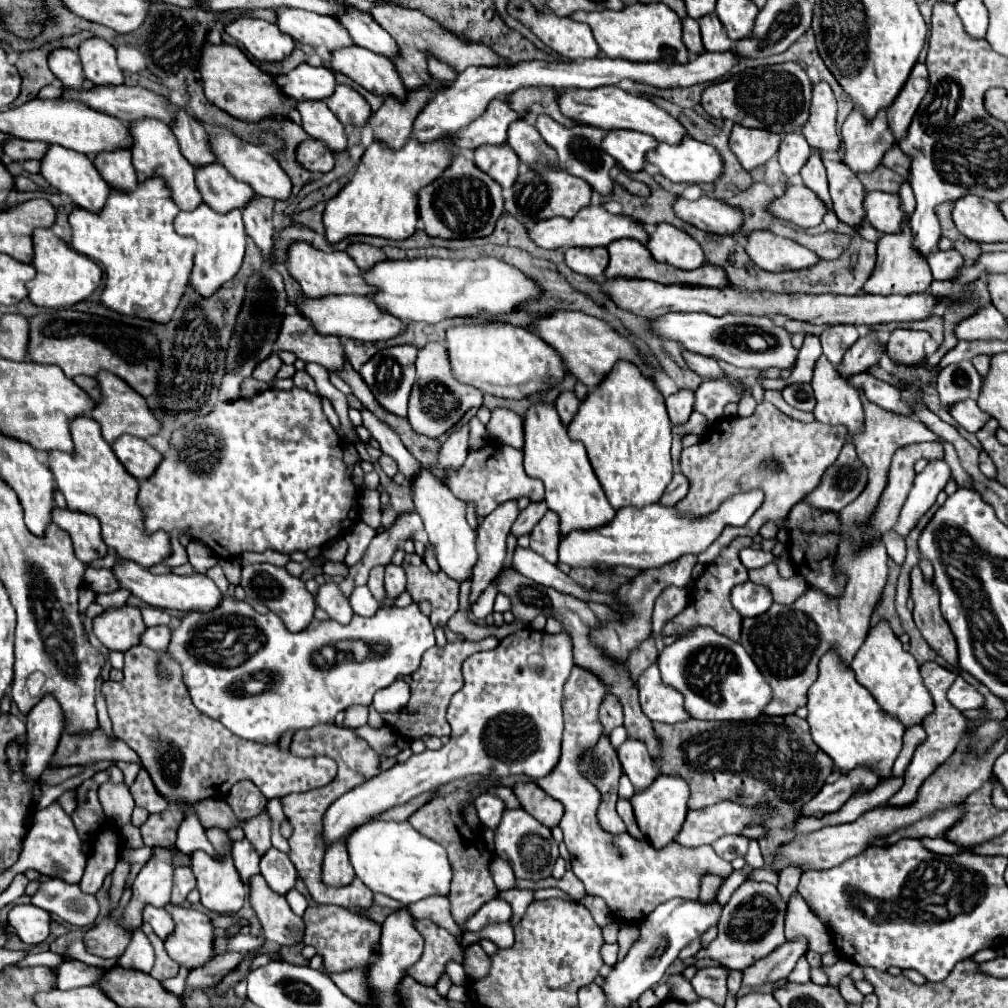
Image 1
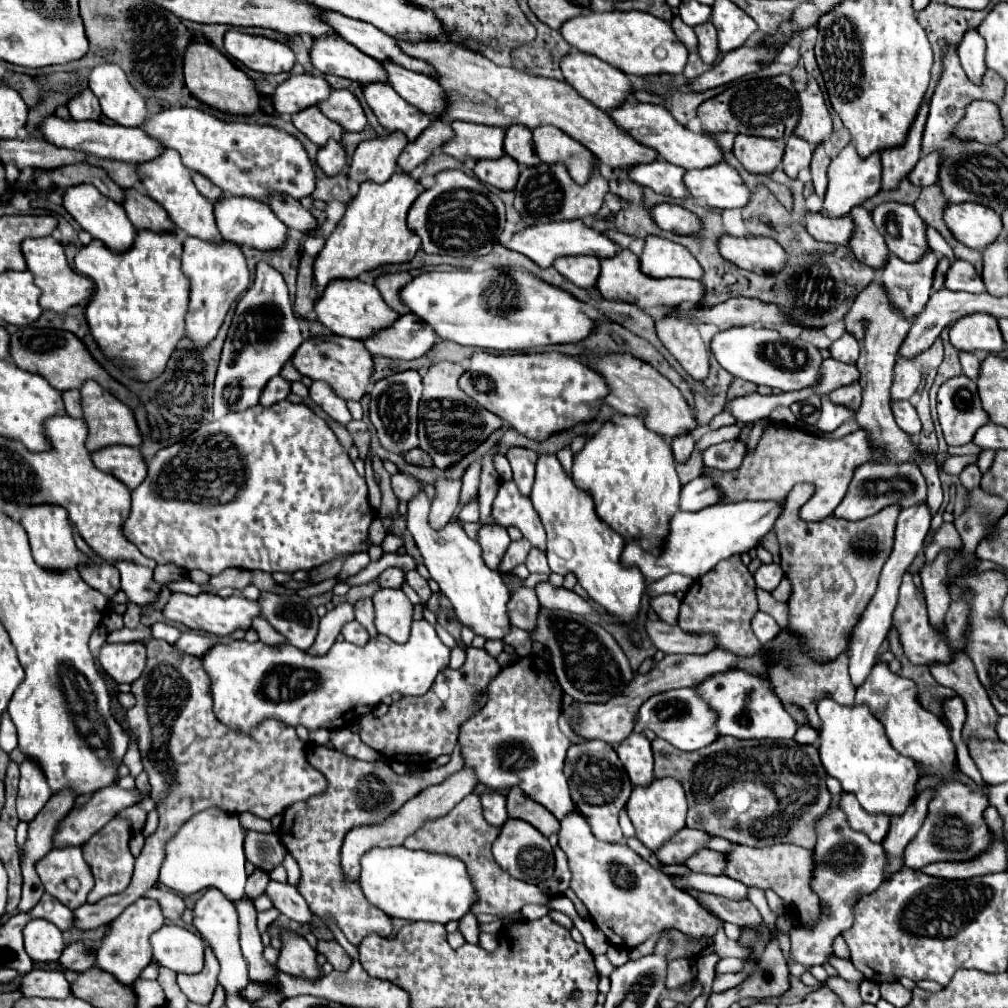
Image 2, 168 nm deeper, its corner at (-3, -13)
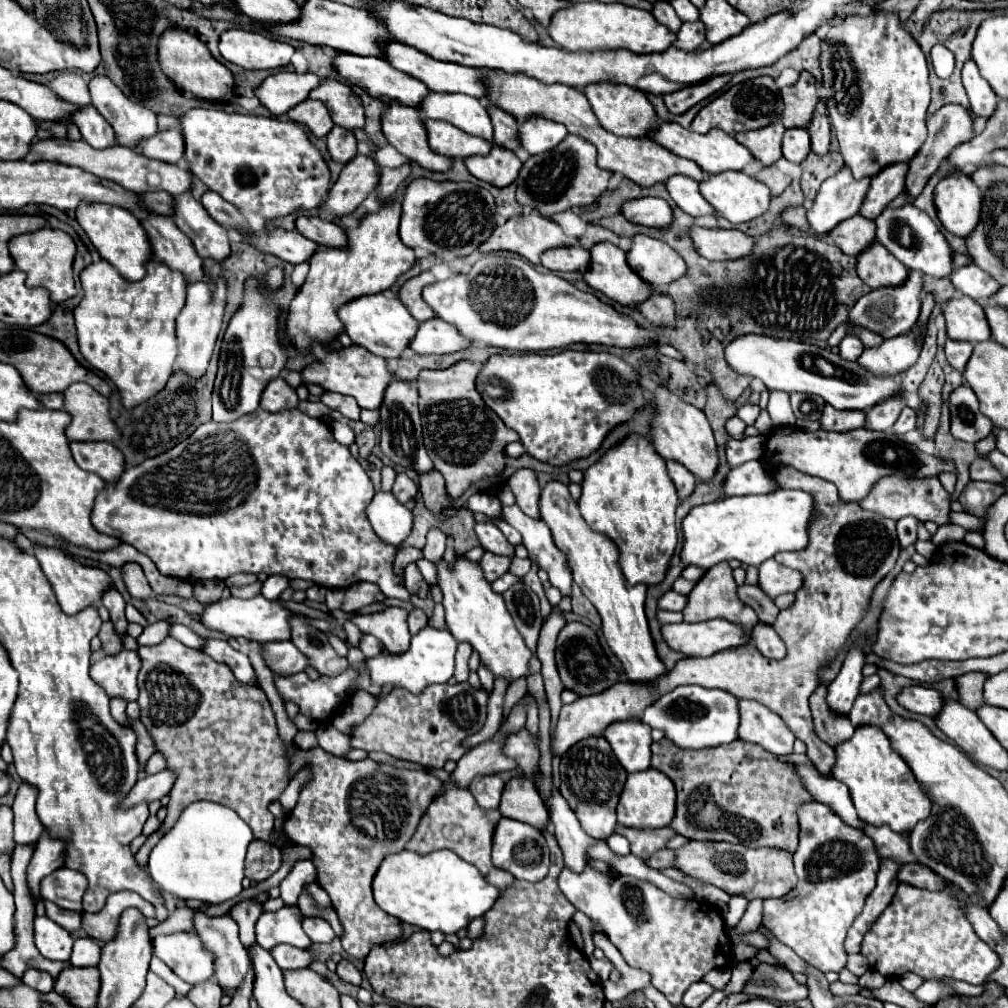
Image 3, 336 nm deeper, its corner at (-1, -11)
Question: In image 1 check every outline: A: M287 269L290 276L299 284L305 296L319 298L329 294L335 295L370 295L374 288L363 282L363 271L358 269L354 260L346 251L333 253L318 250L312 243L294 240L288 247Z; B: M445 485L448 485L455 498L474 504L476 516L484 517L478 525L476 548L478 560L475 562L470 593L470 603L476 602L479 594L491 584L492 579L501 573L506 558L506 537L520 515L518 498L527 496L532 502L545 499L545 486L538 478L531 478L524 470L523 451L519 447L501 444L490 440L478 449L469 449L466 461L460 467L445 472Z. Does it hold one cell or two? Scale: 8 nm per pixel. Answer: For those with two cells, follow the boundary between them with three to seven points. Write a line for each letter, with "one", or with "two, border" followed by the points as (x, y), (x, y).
A: one
B: two, border (515, 500), (508, 499), (503, 501), (484, 517)

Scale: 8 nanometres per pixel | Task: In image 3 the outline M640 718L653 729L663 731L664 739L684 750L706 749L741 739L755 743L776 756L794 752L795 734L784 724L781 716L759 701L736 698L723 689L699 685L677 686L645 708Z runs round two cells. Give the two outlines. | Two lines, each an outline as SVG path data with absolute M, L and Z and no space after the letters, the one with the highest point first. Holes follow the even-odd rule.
M699 685L677 686L645 708L640 718L653 729L663 731L664 739L684 750L706 749L738 739L740 715L737 698L723 689Z
M737 698L740 722L738 739L755 743L776 756L794 752L795 734L781 716L752 699Z

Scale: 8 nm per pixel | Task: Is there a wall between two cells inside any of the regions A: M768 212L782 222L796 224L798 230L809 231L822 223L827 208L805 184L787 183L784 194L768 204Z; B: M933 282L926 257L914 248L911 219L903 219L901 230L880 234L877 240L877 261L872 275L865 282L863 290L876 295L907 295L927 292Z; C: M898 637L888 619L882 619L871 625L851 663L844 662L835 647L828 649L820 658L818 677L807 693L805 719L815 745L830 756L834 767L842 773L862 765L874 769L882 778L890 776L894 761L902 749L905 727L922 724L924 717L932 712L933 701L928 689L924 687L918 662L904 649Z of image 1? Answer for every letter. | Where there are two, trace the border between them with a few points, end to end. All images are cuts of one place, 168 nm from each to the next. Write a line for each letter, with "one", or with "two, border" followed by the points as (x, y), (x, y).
A: one
B: one
C: two, border (849, 663), (848, 665), (853, 671), (855, 679), (887, 713), (894, 716), (904, 727)

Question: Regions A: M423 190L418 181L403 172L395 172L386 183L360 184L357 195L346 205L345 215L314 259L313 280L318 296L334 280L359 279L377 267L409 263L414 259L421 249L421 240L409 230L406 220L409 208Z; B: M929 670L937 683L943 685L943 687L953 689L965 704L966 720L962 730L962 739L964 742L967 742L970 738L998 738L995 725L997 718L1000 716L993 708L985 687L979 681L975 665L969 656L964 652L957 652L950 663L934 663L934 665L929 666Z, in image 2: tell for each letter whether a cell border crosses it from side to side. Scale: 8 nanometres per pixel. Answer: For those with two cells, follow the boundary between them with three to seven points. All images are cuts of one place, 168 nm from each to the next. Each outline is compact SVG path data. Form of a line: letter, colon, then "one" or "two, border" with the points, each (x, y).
A: one
B: one

